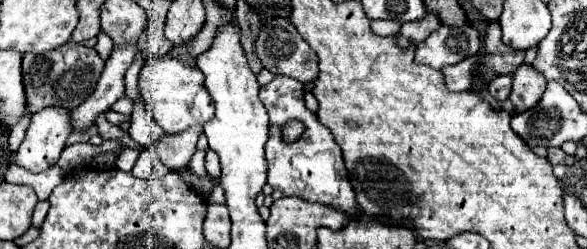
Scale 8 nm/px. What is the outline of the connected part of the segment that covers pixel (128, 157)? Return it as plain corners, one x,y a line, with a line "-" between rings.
125,148
125,150
119,154
115,166
117,166
119,170
123,170
123,172
129,172
129,170
133,168
133,164
135,164
137,158
139,158
139,150
129,150
129,148

